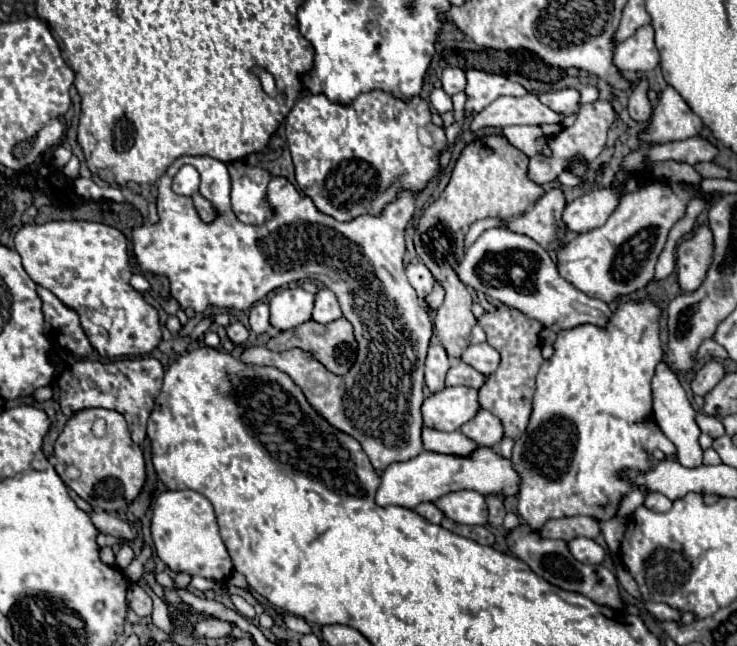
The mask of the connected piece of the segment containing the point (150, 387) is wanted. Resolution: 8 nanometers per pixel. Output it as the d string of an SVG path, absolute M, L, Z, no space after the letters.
M155 358L139 360L119 360L119 362L91 362L77 360L71 362L59 376L59 404L63 414L69 418L71 410L79 412L85 408L107 408L125 416L129 432L135 444L145 440L145 424L155 406L155 398L163 384L163 366Z

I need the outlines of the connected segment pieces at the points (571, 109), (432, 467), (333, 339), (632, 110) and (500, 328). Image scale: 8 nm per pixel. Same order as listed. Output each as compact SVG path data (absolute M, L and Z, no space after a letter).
M559 90L559 92L549 92L549 94L539 94L539 100L547 104L555 112L563 112L567 120L563 120L563 126L571 126L575 120L575 114L579 110L579 92L577 90Z
M479 446L467 456L453 456L453 454L437 454L423 450L419 456L407 462L395 462L385 468L381 474L381 486L377 490L375 502L379 506L403 506L415 508L421 502L435 502L441 496L455 492L455 490L475 490L481 494L495 494L501 498L517 496L521 488L521 476L513 468L509 458L503 458L493 448Z
M339 318L331 324L319 324L315 320L309 320L293 330L285 330L281 332L279 336L271 338L267 342L267 346L271 350L277 350L277 352L283 352L283 350L291 350L291 348L301 348L305 352L311 352L329 372L337 374L337 376L343 376L349 372L349 368L353 366L355 358L357 358L357 340L353 336L353 328L351 324L345 320L345 318Z
M641 80L641 82L635 84L635 88L633 88L631 96L629 96L627 110L629 110L629 114L631 114L631 118L635 122L647 124L651 120L651 112L653 110L651 110L651 102L647 98L647 82L645 80Z
M501 304L495 312L485 312L485 316L479 320L479 326L485 330L487 342L493 348L497 348L501 354L499 368L487 378L485 386L479 390L479 404L483 404L485 410L493 412L503 422L505 436L519 438L525 432L529 416L531 416L535 376L539 372L539 366L543 364L541 342L537 336L543 324L527 318L523 312L515 308Z

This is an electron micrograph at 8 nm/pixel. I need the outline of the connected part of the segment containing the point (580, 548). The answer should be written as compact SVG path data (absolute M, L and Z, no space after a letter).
M575 538L569 542L569 548L571 548L571 554L585 564L601 564L607 556L607 548L603 548L591 538Z

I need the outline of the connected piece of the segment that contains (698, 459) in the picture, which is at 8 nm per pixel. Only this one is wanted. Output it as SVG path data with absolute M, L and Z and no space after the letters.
M663 362L657 366L657 372L653 376L653 416L655 416L655 422L661 428L661 432L675 444L675 450L677 450L675 458L687 468L701 466L703 464L703 448L699 446L701 430L699 430L697 420L695 420L697 412L691 406L677 376Z

